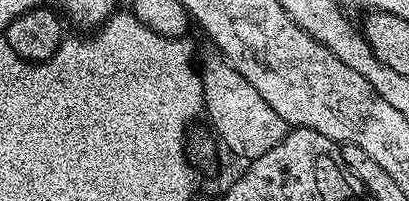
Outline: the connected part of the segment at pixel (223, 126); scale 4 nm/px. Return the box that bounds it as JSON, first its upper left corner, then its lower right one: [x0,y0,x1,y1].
[199,49,291,161]

